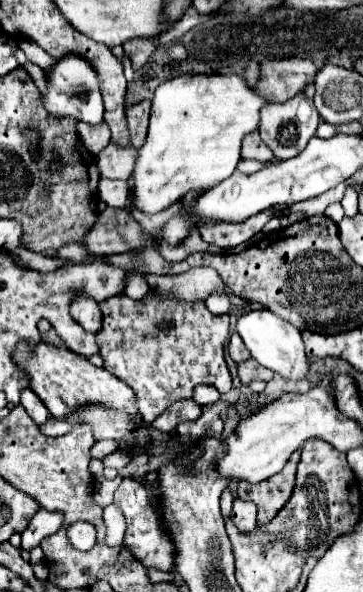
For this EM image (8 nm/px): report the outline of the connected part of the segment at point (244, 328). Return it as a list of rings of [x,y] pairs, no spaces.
[[[247,308],[237,312],[237,324],[235,324],[237,334],[243,338],[247,350],[251,356],[265,368],[279,372],[285,378],[297,380],[307,374],[307,358],[303,350],[303,340],[301,332],[291,326],[289,322],[277,318],[277,314],[271,314],[271,310],[265,308]]]

